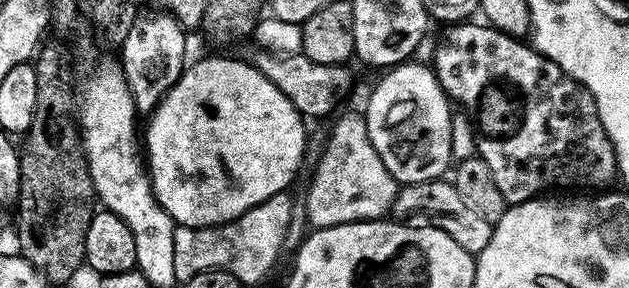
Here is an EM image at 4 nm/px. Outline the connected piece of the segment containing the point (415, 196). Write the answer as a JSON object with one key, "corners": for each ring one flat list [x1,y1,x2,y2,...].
{"corners":[[434,180,431,182,411,182,398,189,393,199,392,217,397,220,416,220,447,232,471,255,479,255,491,240,494,223,483,220,472,208,467,208,463,196,454,188,452,181]]}

